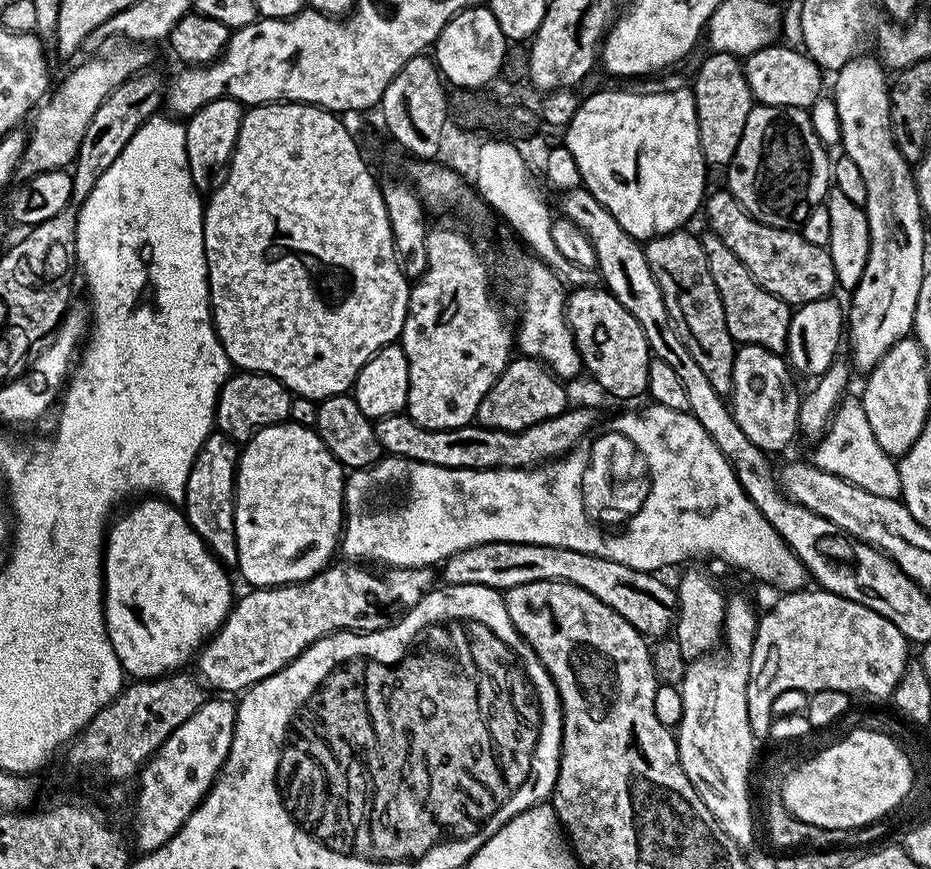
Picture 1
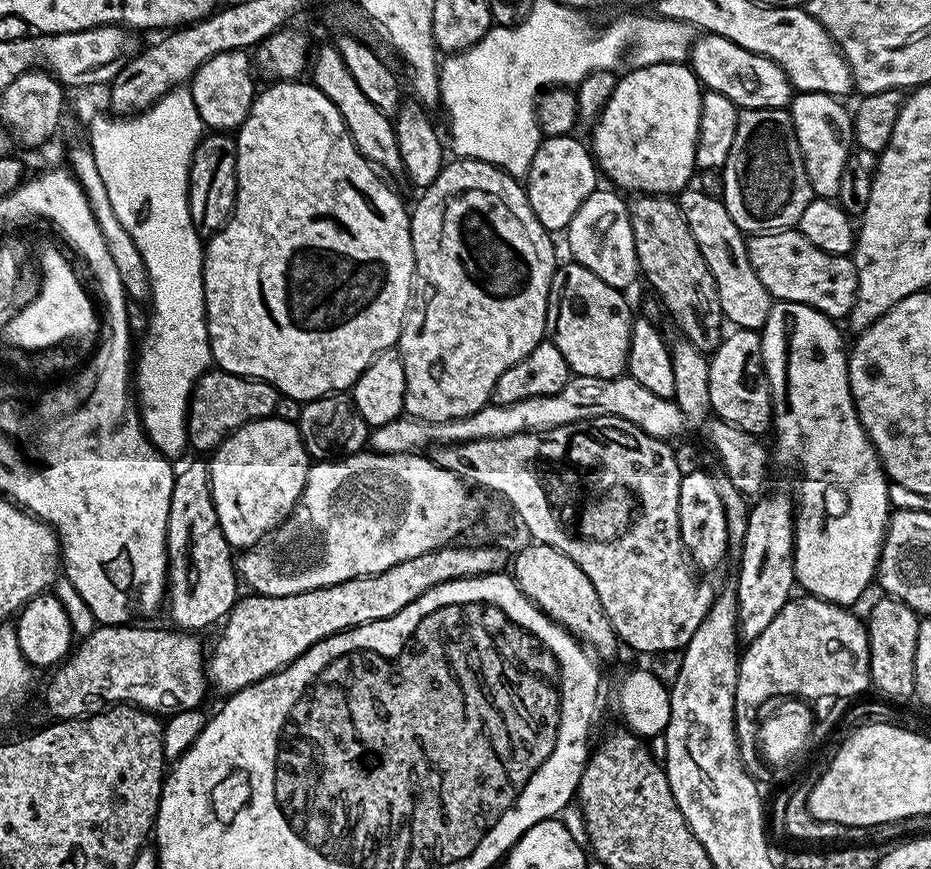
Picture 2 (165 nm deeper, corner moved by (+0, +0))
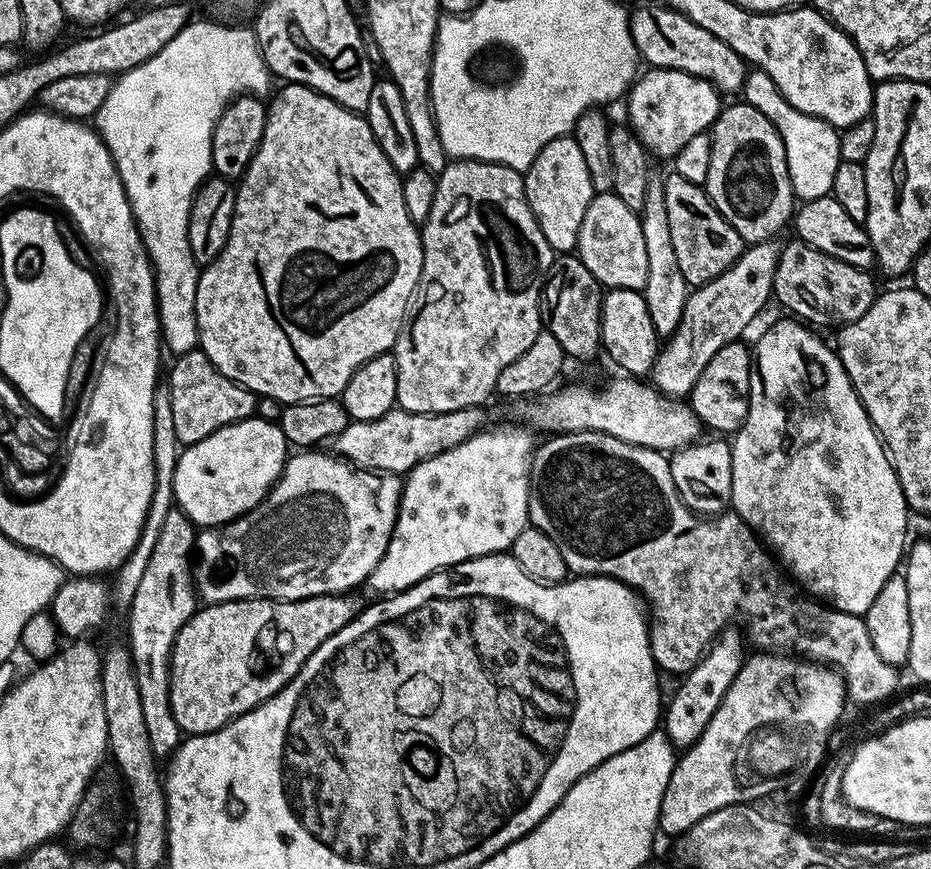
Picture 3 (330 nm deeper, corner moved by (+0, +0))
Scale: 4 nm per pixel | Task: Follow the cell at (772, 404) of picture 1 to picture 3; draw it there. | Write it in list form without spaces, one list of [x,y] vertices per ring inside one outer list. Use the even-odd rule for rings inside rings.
[[[744,342],[722,346],[722,350],[706,362],[706,370],[698,374],[698,382],[694,382],[690,397],[692,410],[705,429],[713,428],[716,434],[734,434],[744,425],[748,413],[751,369],[752,354],[749,345],[744,345]]]

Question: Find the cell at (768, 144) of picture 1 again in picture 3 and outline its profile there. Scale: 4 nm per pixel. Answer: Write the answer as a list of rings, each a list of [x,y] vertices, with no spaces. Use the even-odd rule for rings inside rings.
[[[737,102],[729,106],[721,107],[715,124],[710,129],[712,149],[710,150],[710,174],[706,191],[715,206],[738,230],[738,234],[749,245],[760,244],[764,240],[779,237],[779,232],[784,227],[789,227],[794,216],[794,197],[792,183],[790,182],[790,170],[786,166],[786,150],[778,130],[754,106],[743,102]]]

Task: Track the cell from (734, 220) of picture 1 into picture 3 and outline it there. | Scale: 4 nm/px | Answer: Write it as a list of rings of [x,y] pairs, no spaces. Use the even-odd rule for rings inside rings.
[[[792,238],[780,252],[772,287],[774,300],[782,307],[789,308],[793,317],[809,325],[843,326],[862,318],[862,314],[866,314],[866,310],[870,310],[876,301],[878,287],[872,281],[872,274],[858,266],[850,266],[850,262],[838,262],[838,258],[830,258],[830,254],[814,250],[814,246],[804,240]]]

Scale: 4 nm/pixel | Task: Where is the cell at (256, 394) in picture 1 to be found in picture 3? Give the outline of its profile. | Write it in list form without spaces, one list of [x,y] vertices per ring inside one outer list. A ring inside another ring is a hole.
[[[194,347],[188,352],[181,352],[175,357],[172,369],[168,372],[166,387],[170,394],[171,417],[174,418],[174,434],[180,446],[197,444],[202,438],[210,438],[218,430],[239,420],[249,419],[257,411],[258,397],[249,388],[235,384],[226,378],[206,358],[199,347]]]

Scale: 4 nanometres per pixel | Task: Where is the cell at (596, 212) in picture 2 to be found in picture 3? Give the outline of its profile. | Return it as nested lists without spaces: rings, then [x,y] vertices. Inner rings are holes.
[[[613,191],[596,194],[589,203],[578,230],[575,251],[586,270],[605,289],[629,288],[638,292],[646,286],[647,256],[641,217]]]

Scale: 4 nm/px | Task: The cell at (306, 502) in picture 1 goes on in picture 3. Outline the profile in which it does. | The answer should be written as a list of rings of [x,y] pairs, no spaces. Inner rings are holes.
[[[249,418],[237,424],[226,426],[202,442],[187,445],[179,453],[174,470],[175,507],[181,508],[191,519],[193,525],[205,528],[219,528],[244,516],[254,506],[268,497],[268,492],[280,481],[280,475],[290,455],[290,445],[282,434],[279,423],[268,418]]]

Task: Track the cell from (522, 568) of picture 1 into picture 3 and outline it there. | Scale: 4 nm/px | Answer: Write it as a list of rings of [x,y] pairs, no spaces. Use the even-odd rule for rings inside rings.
[[[337,594],[335,596],[311,596],[305,600],[227,600],[221,604],[205,603],[203,606],[197,607],[193,616],[188,619],[186,626],[182,626],[182,630],[178,630],[178,638],[172,647],[172,663],[168,665],[170,670],[170,706],[174,710],[174,718],[178,722],[181,733],[188,736],[205,736],[214,730],[218,730],[222,726],[226,726],[231,720],[243,718],[247,712],[257,708],[259,704],[264,704],[274,694],[282,691],[291,680],[296,677],[298,670],[310,658],[310,654],[314,654],[314,650],[318,650],[318,646],[322,646],[322,642],[326,642],[326,638],[330,638],[338,630],[342,630],[342,626],[346,626],[351,622],[358,611],[355,595]]]

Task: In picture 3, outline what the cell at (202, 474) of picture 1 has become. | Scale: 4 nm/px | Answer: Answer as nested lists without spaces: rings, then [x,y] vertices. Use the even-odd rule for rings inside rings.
[[[172,507],[158,533],[158,543],[146,565],[142,582],[134,594],[134,602],[126,610],[128,616],[127,647],[132,654],[136,671],[138,694],[142,694],[142,715],[146,734],[150,734],[152,753],[157,758],[168,758],[182,743],[182,733],[170,706],[170,670],[172,647],[178,630],[196,612],[198,593],[194,583],[194,549],[198,532],[192,519],[181,508]]]

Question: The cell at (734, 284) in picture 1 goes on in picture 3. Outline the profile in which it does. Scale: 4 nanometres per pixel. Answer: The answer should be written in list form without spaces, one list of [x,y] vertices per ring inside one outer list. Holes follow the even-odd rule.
[[[674,170],[669,171],[663,179],[666,219],[670,222],[670,238],[674,245],[674,255],[678,258],[678,267],[682,269],[682,278],[686,278],[689,286],[699,286],[718,278],[718,274],[734,266],[736,259],[744,252],[746,241],[740,237],[738,230],[734,230],[734,226],[730,226],[730,222],[726,222],[726,218],[722,218],[722,214],[712,205],[712,199],[701,185],[686,182],[686,178],[682,178]]]

